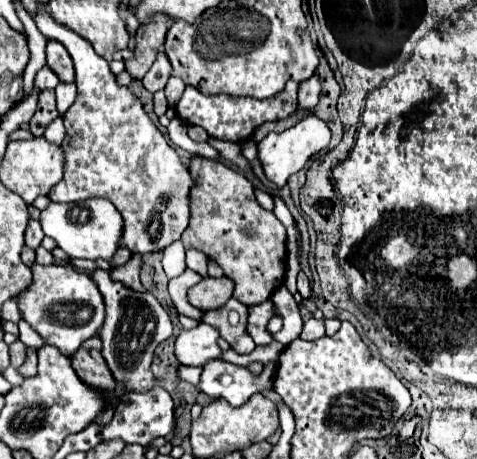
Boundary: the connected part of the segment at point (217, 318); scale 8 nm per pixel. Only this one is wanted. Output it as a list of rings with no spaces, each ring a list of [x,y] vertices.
[[[231,299],[231,313],[225,307],[209,309],[203,311],[201,321],[215,327],[233,351],[251,353],[255,349],[255,341],[247,331],[247,307],[237,299]]]

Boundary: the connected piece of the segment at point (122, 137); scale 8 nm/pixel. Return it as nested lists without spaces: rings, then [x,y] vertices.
[[[39,5],[31,19],[47,39],[61,41],[77,73],[77,99],[67,113],[61,115],[67,129],[61,145],[65,153],[65,175],[51,189],[51,201],[71,203],[89,197],[105,197],[125,219],[123,247],[143,255],[157,249],[163,251],[171,241],[177,241],[189,225],[187,195],[193,187],[193,179],[183,159],[165,141],[129,87],[117,83],[109,63],[93,51],[89,41],[49,17],[45,5]]]

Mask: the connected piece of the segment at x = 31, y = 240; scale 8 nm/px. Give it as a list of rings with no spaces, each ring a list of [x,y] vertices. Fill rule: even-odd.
[[[29,221],[27,225],[27,231],[25,231],[25,245],[31,247],[31,249],[37,249],[43,241],[43,229],[39,225],[39,221]]]

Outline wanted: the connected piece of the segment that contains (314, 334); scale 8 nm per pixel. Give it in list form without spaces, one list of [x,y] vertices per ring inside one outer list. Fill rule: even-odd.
[[[309,319],[305,325],[303,325],[303,331],[301,331],[301,339],[305,341],[315,341],[319,337],[325,335],[325,321],[323,319]]]

